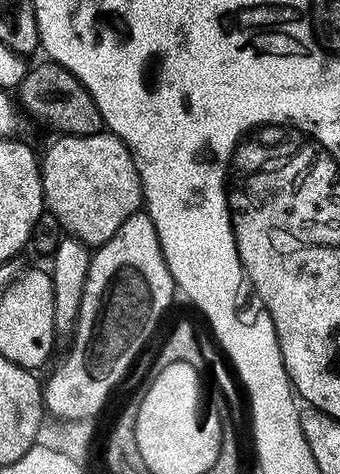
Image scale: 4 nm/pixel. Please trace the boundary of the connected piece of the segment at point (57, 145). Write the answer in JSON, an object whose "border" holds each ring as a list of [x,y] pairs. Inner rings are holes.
{"border":[[[107,130],[98,133],[90,134],[89,136],[67,136],[61,135],[58,140],[54,141],[48,149],[45,150],[44,156],[40,160],[40,177],[42,178],[42,190],[44,191],[44,206],[49,213],[53,212],[56,215],[56,220],[65,228],[69,237],[81,240],[83,244],[89,246],[99,246],[110,239],[118,230],[118,226],[122,226],[122,222],[126,222],[126,218],[130,218],[135,212],[141,211],[142,201],[144,199],[144,188],[140,184],[140,175],[134,166],[134,158],[132,150],[128,145],[122,143],[117,136],[112,135]]]}

